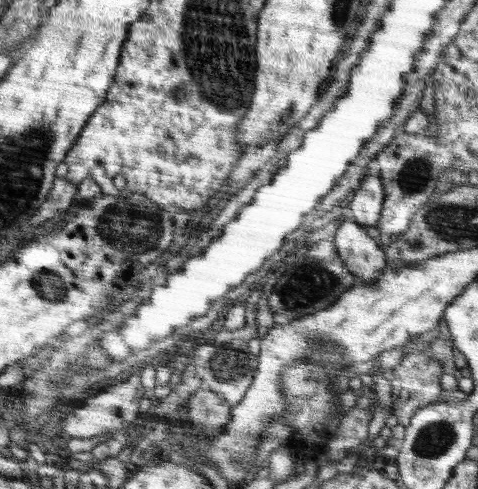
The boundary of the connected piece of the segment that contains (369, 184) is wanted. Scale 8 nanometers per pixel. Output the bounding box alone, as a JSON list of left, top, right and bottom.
[348,175,385,228]

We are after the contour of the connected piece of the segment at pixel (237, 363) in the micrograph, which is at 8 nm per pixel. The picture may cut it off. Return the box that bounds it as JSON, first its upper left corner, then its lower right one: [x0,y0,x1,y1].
[191,338,259,405]

